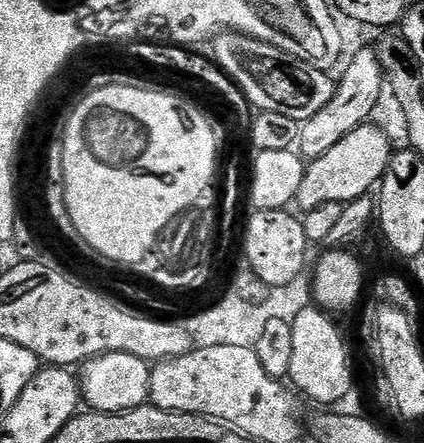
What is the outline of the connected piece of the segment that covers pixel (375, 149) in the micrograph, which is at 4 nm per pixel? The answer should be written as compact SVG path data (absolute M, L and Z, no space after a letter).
M374 125L358 127L349 137L341 137L329 153L310 160L303 172L301 185L295 190L294 206L300 207L300 212L306 213L317 209L317 205L326 203L352 203L354 199L362 199L367 191L376 186L393 154L393 144L384 131Z

